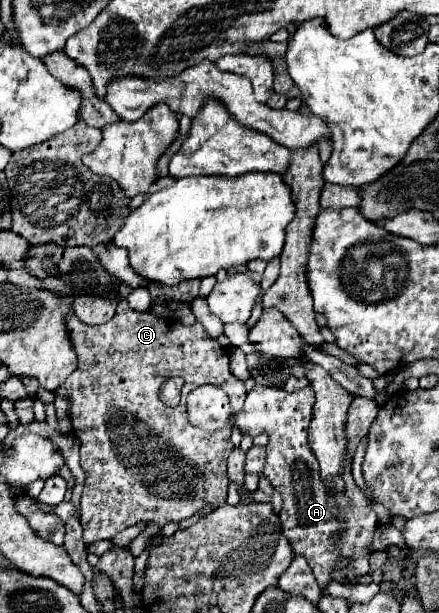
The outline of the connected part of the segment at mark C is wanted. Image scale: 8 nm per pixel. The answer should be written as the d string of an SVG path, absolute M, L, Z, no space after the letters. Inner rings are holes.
M126 301L118 305L114 319L98 327L78 321L72 311L66 317L66 331L78 357L78 369L54 393L72 401L70 421L74 437L80 441L80 465L86 473L86 485L80 501L80 523L84 527L86 545L100 539L112 539L116 533L142 521L144 525L154 523L162 529L170 521L180 523L182 519L200 513L206 505L218 509L226 503L230 485L226 461L234 443L230 441L230 433L206 433L190 425L186 417L186 397L200 385L216 385L228 393L230 405L240 411L246 399L246 387L230 373L228 349L212 339L202 325L194 323L196 319L188 303L174 311L174 319L176 321L166 321L150 311L134 311ZM168 377L182 377L186 381L178 407L166 407L158 397L160 385Z

